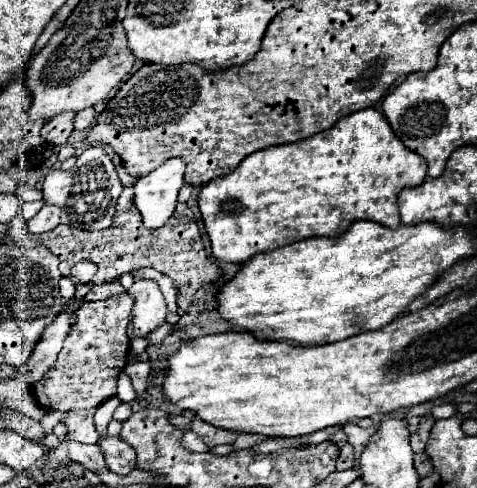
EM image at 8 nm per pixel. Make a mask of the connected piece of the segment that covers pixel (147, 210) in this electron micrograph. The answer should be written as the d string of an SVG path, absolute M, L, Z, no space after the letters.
M172 158L134 184L136 208L140 210L146 228L156 230L174 214L178 190L184 186L184 168L184 160Z

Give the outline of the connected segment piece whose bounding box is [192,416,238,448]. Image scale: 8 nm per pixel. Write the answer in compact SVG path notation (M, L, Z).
M192 416L192 432L196 432L210 448L214 448L218 444L232 444L236 440L236 436L238 436L236 432L214 428L214 426L198 420L196 416Z

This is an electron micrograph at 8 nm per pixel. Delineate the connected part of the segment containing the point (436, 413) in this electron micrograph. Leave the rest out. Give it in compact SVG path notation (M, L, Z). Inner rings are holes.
M440 404L440 406L434 406L428 414L434 418L434 420L442 420L442 418L450 418L458 412L458 408L454 404Z

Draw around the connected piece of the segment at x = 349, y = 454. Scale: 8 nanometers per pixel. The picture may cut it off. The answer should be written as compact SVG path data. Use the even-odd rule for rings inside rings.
M344 444L344 446L340 448L340 469L336 468L336 470L348 470L348 468L354 466L354 462L356 462L356 456L354 456L354 448L352 448L352 444Z

